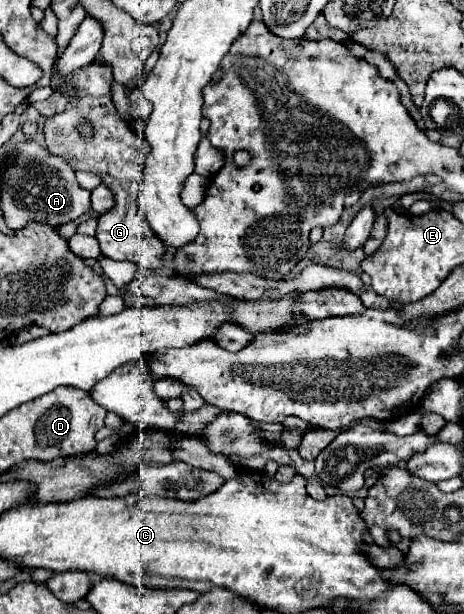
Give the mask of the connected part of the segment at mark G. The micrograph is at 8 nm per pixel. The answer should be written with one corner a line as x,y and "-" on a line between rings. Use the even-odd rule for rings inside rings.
57,61
51,71
51,89
53,91
67,91
69,85
73,85
69,95
69,105
65,111
55,113
45,121
45,145
51,153
65,157
75,171
91,171
99,173
103,177
103,183
113,191
115,195
115,207
113,211
99,217
97,233
101,251
105,257
115,261
133,261
137,269
141,271
153,271
161,269
165,247
157,235
149,229
145,217
135,205
139,185
143,181
143,167
145,157
149,155
149,143
143,135
135,133
131,125
119,117
113,101
111,101
111,83
113,75
109,65
101,65
97,61
85,65
85,69
77,69
77,73
69,73
65,81
57,81
-
81,121
89,121
93,125
93,137
81,137
77,127

